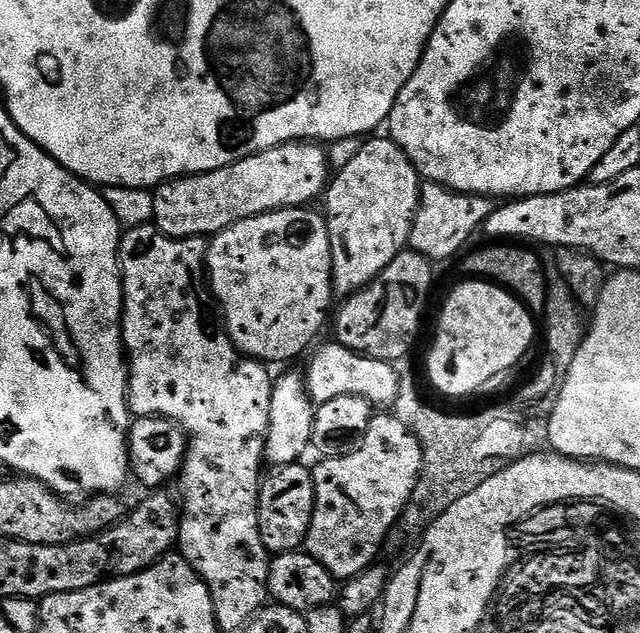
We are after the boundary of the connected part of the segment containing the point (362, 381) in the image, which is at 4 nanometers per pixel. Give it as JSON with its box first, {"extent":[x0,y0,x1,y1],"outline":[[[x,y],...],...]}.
{"extent":[304,341,399,405],"outline":[[[329,341],[314,356],[309,356],[310,364],[304,370],[304,378],[306,380],[306,394],[310,396],[315,404],[327,403],[332,401],[332,397],[346,397],[355,395],[356,397],[364,397],[371,405],[378,403],[393,404],[394,399],[398,396],[398,380],[399,372],[394,372],[396,369],[394,363],[385,363],[379,359],[372,357],[364,357],[360,353],[356,353],[352,349],[348,349],[344,345],[340,345],[337,341]]]}

